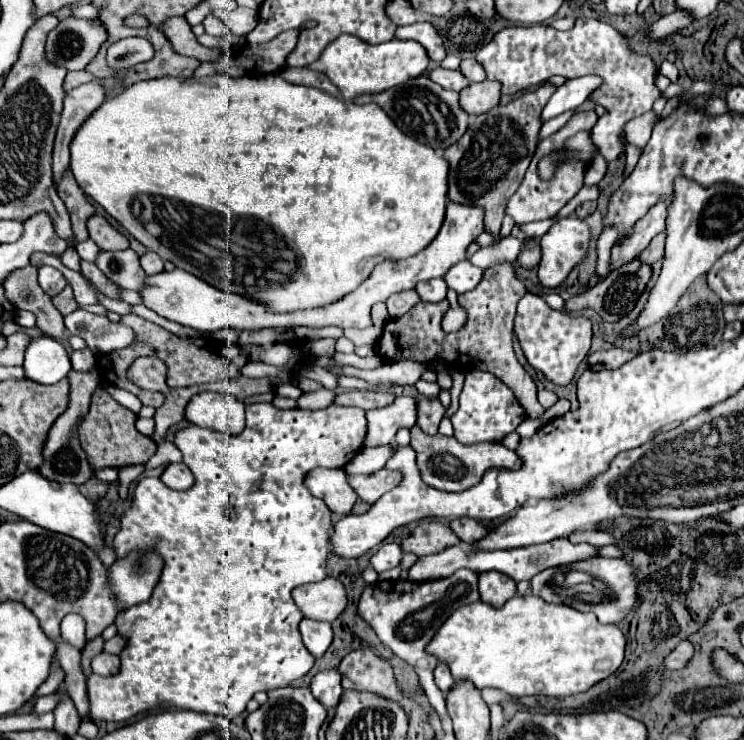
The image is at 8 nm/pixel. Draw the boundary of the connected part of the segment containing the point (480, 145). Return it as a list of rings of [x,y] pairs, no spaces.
[[[544,83],[536,91],[520,95],[508,105],[498,105],[488,113],[474,117],[462,139],[444,151],[444,159],[450,163],[448,199],[462,205],[484,207],[484,231],[494,237],[504,219],[504,203],[520,187],[532,161],[538,133],[544,123],[540,113],[554,91],[556,87],[552,83]]]

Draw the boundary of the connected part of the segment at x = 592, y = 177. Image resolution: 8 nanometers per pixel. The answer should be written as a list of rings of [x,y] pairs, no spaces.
[[[598,155],[598,157],[590,163],[590,167],[588,167],[586,177],[584,177],[584,183],[586,183],[586,185],[596,185],[596,183],[600,183],[602,177],[606,175],[606,171],[608,171],[608,163],[606,163],[606,159],[604,159],[602,155]]]

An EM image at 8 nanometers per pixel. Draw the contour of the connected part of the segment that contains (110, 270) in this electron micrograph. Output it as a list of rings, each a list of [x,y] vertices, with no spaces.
[[[132,249],[124,251],[100,251],[96,257],[96,267],[118,287],[138,291],[144,287],[144,269],[138,263],[138,255]]]

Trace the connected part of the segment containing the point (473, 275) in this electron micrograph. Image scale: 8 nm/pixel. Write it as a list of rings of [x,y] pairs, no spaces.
[[[468,259],[466,261],[460,261],[456,263],[446,275],[444,275],[444,281],[450,289],[454,289],[456,293],[466,293],[470,289],[476,287],[476,283],[480,281],[480,275],[482,275],[482,269],[474,267]]]

